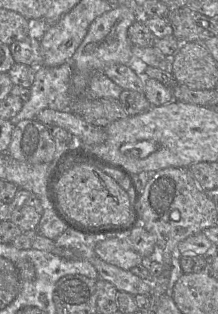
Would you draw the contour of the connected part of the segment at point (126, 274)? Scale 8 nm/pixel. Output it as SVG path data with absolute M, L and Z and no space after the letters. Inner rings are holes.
M93 257L88 261L97 270L99 278L111 283L118 291L127 292L133 296L151 293L152 283L145 282L130 270L109 264L99 257Z

